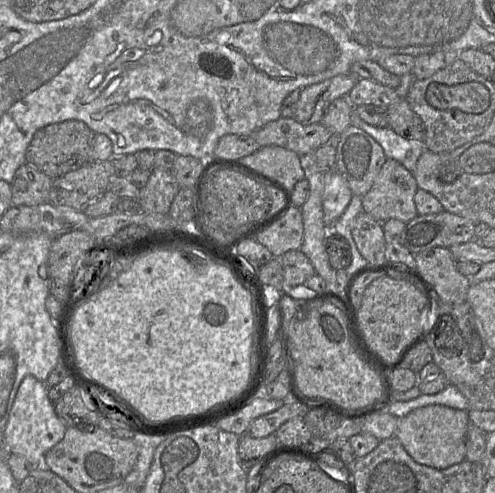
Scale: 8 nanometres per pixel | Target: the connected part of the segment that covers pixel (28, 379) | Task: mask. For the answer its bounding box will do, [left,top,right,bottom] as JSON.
[2,375,66,466]

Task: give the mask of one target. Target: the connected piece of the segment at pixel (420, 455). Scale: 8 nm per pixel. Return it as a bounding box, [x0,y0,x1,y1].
[395,405,469,469]

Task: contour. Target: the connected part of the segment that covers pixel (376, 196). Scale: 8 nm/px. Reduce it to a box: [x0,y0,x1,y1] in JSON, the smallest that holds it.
[362,159,418,223]

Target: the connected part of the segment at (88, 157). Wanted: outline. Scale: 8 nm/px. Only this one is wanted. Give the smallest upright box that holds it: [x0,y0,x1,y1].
[26,121,95,179]

